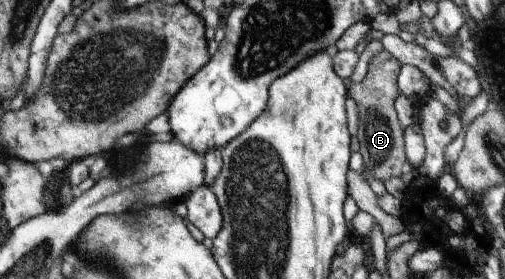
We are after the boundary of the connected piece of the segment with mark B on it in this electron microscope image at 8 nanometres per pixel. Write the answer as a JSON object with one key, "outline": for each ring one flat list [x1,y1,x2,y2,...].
{"outline":[[379,50,369,62,367,72,358,83,347,83,347,96,351,98,357,106,357,140,359,142,358,153,363,158,363,168,369,174,363,174,363,180,367,176,377,178,385,182,388,178,399,177,406,170,403,128,397,121,393,104,399,94,397,87,397,74,401,68,400,63,391,57,389,52]]}

